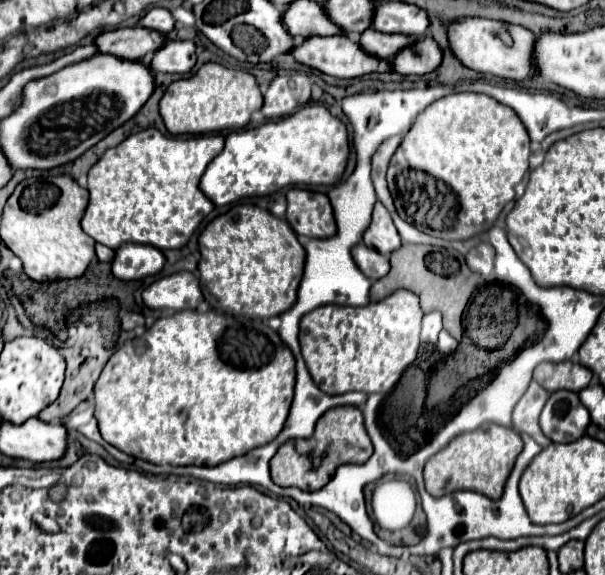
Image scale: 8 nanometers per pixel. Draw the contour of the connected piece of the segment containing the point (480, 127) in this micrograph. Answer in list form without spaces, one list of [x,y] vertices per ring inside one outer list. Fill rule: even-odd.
[[[451,94],[417,116],[413,128],[403,136],[401,146],[391,158],[387,182],[395,208],[403,220],[435,238],[467,240],[489,230],[505,204],[515,198],[515,184],[527,174],[529,156],[529,134],[513,110],[485,94]]]

